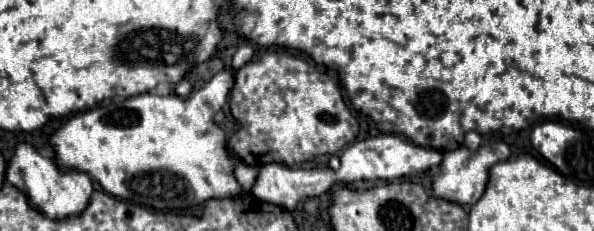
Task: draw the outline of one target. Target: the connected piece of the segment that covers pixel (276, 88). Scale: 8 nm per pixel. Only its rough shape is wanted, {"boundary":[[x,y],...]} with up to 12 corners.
{"boundary":[[288,51],[236,73],[228,149],[256,167],[358,135],[338,83]]}

